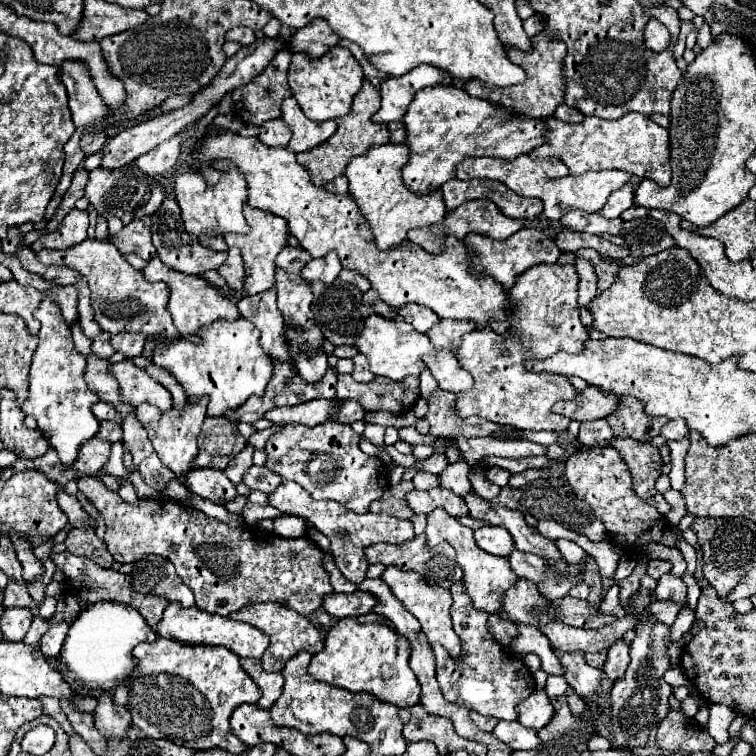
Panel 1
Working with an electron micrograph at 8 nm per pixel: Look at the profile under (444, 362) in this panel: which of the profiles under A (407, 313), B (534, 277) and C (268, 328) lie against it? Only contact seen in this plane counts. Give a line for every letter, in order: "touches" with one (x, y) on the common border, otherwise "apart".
A: apart
B: touches (466, 371)
C: apart

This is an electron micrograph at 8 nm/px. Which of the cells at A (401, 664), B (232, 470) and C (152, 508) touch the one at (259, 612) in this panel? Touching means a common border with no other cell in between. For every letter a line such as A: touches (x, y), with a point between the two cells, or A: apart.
A: touches (321, 649)
B: apart
C: touches (271, 601)

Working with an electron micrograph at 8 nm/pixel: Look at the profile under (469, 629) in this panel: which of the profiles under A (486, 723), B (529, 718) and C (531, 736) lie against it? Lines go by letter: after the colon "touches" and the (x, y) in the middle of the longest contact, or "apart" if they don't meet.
A: touches (485, 715)
B: touches (520, 702)
C: touches (508, 720)

